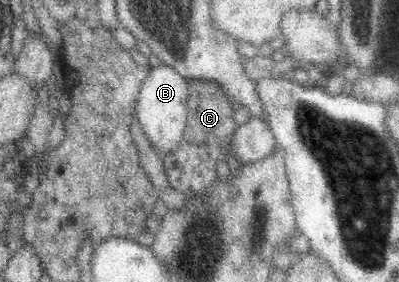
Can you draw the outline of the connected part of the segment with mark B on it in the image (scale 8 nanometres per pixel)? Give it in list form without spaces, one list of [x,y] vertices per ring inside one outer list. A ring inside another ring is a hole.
[[[163,64],[151,69],[140,88],[135,105],[136,119],[141,125],[141,130],[147,136],[153,151],[161,160],[175,155],[179,145],[186,137],[188,93],[188,82],[181,78],[175,70]]]

